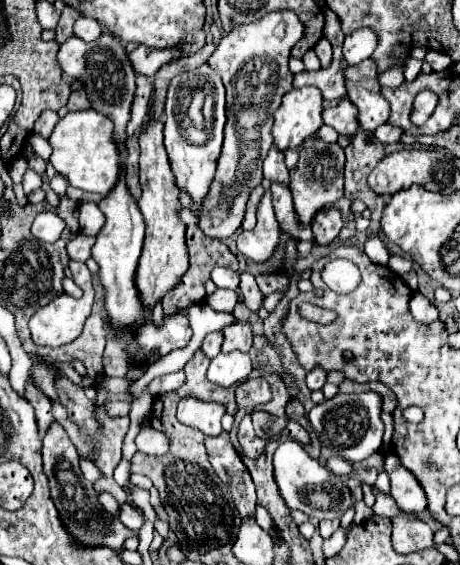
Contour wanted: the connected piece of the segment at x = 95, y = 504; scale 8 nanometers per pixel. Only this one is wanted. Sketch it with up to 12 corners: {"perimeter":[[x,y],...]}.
{"perimeter":[[53,421],[43,435],[51,499],[83,545],[119,549],[131,529],[97,501]]}

